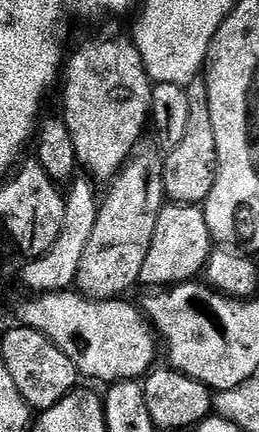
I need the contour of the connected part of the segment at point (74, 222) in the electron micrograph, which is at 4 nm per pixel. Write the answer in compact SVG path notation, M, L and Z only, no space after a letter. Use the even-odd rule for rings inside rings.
M80 176L71 183L67 191L64 203L66 204L66 220L62 224L62 232L58 232L58 240L54 240L54 248L46 252L40 258L25 261L24 271L20 278L24 281L24 286L33 295L49 294L50 292L62 292L75 287L78 276L78 260L82 260L82 255L90 240L90 232L94 228L94 220L98 220L100 202L96 198L97 187L93 185L87 177Z

